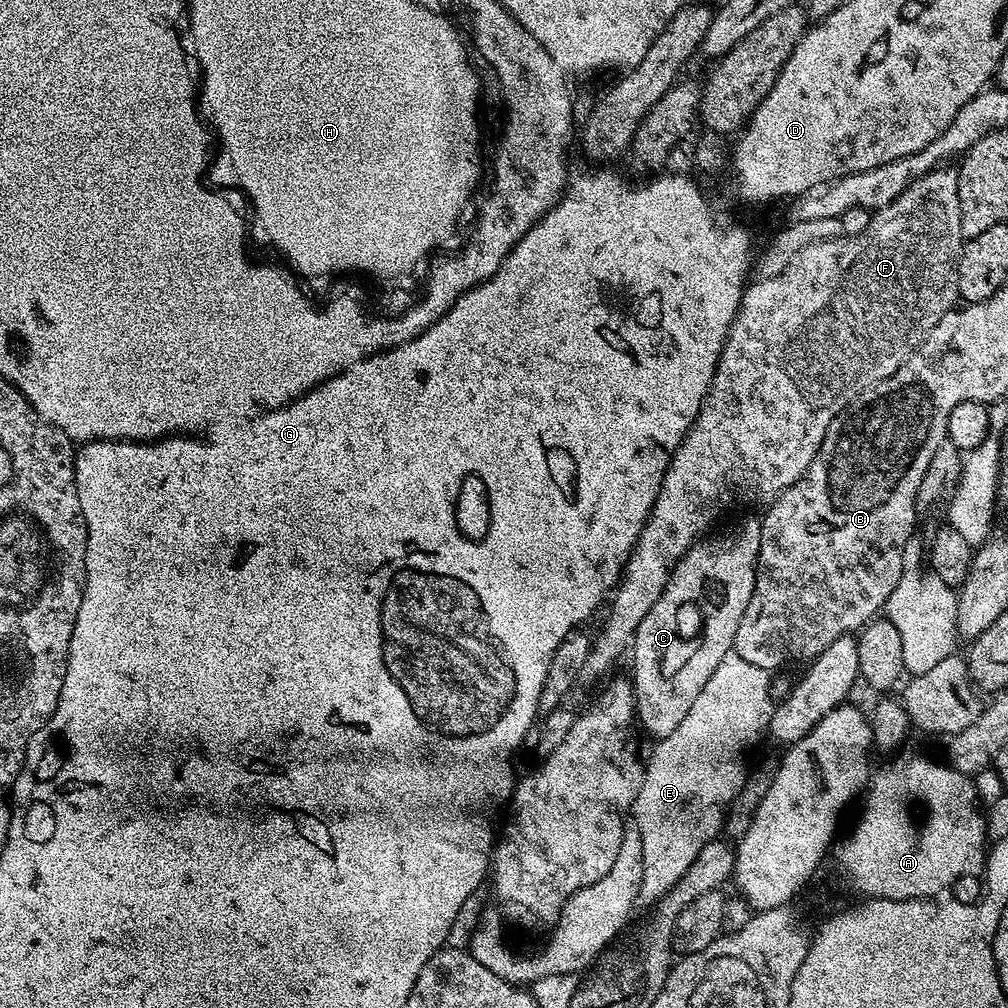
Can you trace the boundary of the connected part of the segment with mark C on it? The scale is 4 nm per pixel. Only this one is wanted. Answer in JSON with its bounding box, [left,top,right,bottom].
[630,518,760,738]

